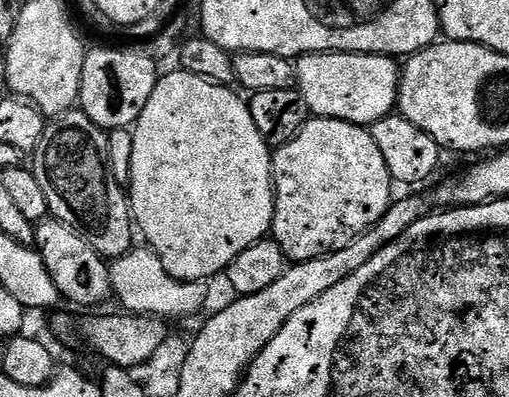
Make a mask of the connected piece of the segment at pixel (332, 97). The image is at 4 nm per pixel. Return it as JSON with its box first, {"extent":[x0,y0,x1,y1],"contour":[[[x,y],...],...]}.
{"extent":[297,54,400,128],"contour":[[[304,54],[297,59],[297,89],[308,100],[311,115],[335,118],[367,128],[395,113],[400,66],[384,54]]]}

